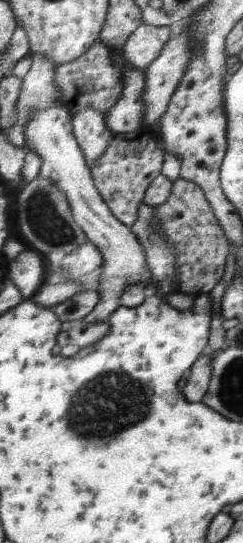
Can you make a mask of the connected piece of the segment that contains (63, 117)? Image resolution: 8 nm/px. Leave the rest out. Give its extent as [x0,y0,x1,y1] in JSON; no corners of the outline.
[25,105,158,324]

